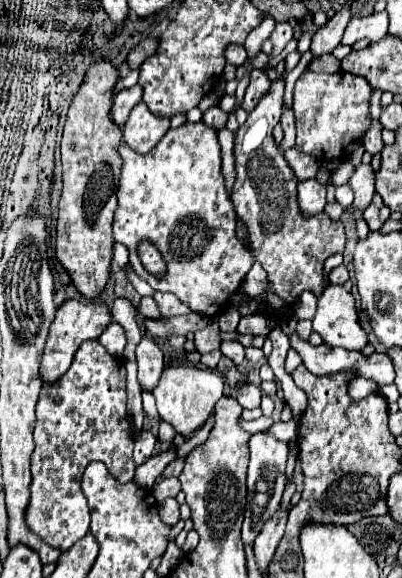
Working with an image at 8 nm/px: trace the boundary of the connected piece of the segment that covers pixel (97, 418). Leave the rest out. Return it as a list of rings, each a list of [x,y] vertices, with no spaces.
[[[98,340],[84,342],[70,366],[70,370],[48,388],[42,388],[40,400],[36,406],[36,428],[34,428],[34,440],[36,448],[32,454],[32,498],[26,512],[26,524],[28,528],[38,534],[42,540],[46,540],[54,548],[70,548],[74,542],[78,542],[82,536],[90,530],[90,512],[86,504],[86,496],[82,494],[80,480],[86,470],[86,466],[92,460],[104,462],[110,470],[116,470],[118,482],[132,482],[136,464],[132,460],[132,424],[128,422],[126,414],[126,368],[124,362],[118,358],[112,358],[106,348]]]

